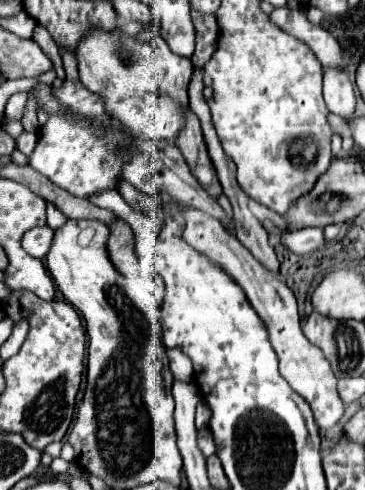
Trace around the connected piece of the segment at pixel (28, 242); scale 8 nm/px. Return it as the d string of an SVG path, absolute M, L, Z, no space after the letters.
M48 225L44 227L34 227L34 229L28 229L22 237L22 247L28 255L32 257L44 257L44 253L48 251L48 245L52 243L52 229Z

